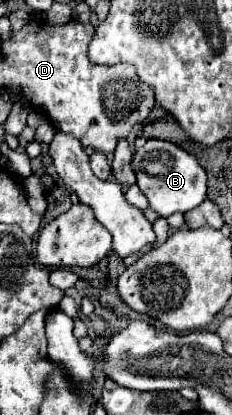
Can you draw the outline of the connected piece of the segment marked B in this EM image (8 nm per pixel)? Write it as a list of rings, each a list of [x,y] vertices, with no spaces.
[[[148,140],[142,148],[134,152],[132,170],[136,174],[136,184],[158,216],[168,218],[174,212],[188,212],[196,208],[206,198],[206,172],[198,160],[182,150],[180,146],[166,140]]]

